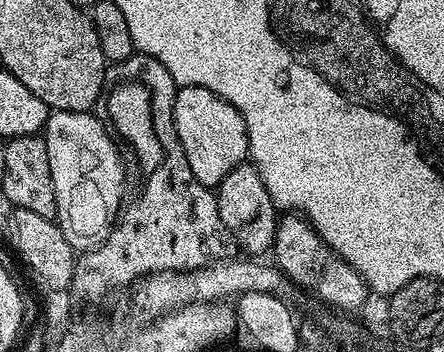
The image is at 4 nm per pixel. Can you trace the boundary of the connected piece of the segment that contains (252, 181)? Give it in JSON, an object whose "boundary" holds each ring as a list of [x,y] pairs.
{"boundary":[[[243,162],[236,170],[232,170],[228,178],[219,182],[216,195],[220,222],[224,222],[224,226],[232,234],[235,245],[239,249],[243,248],[246,251],[243,253],[250,258],[261,257],[261,252],[269,253],[274,247],[280,212],[274,207],[272,198],[253,163]]]}

